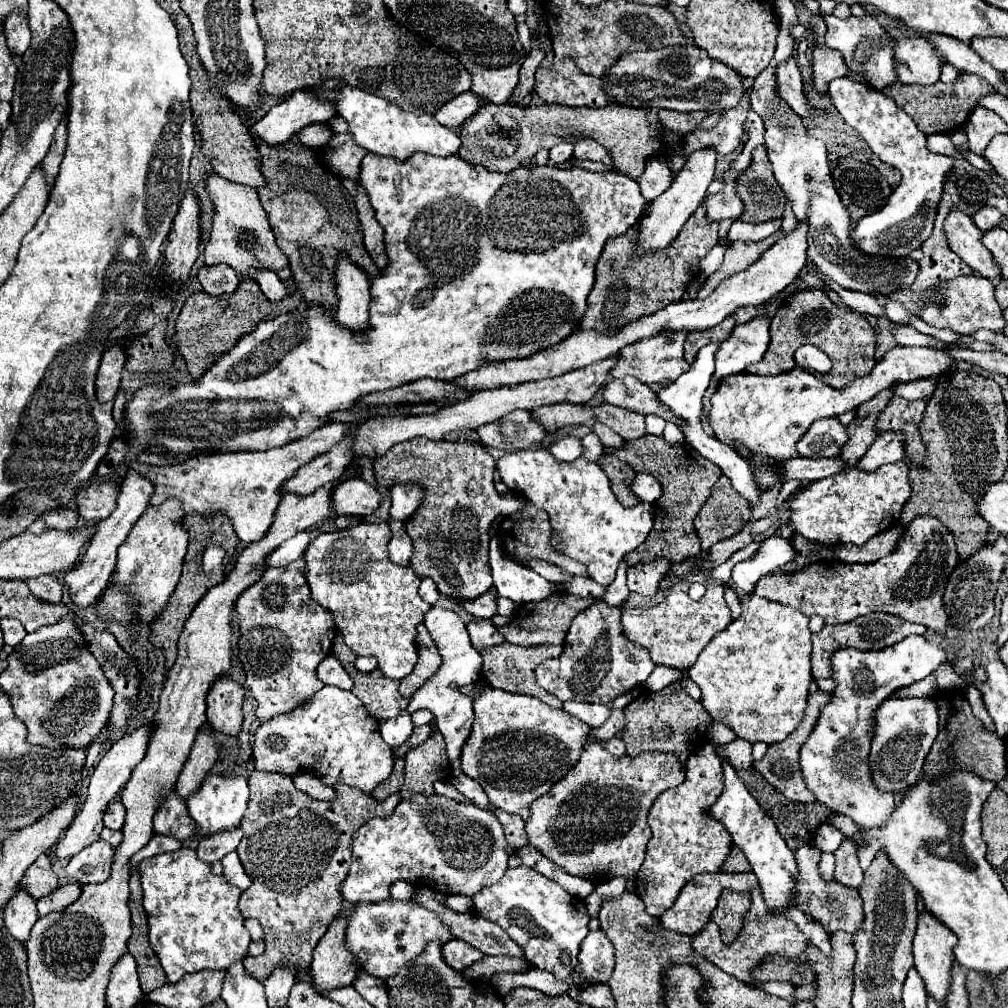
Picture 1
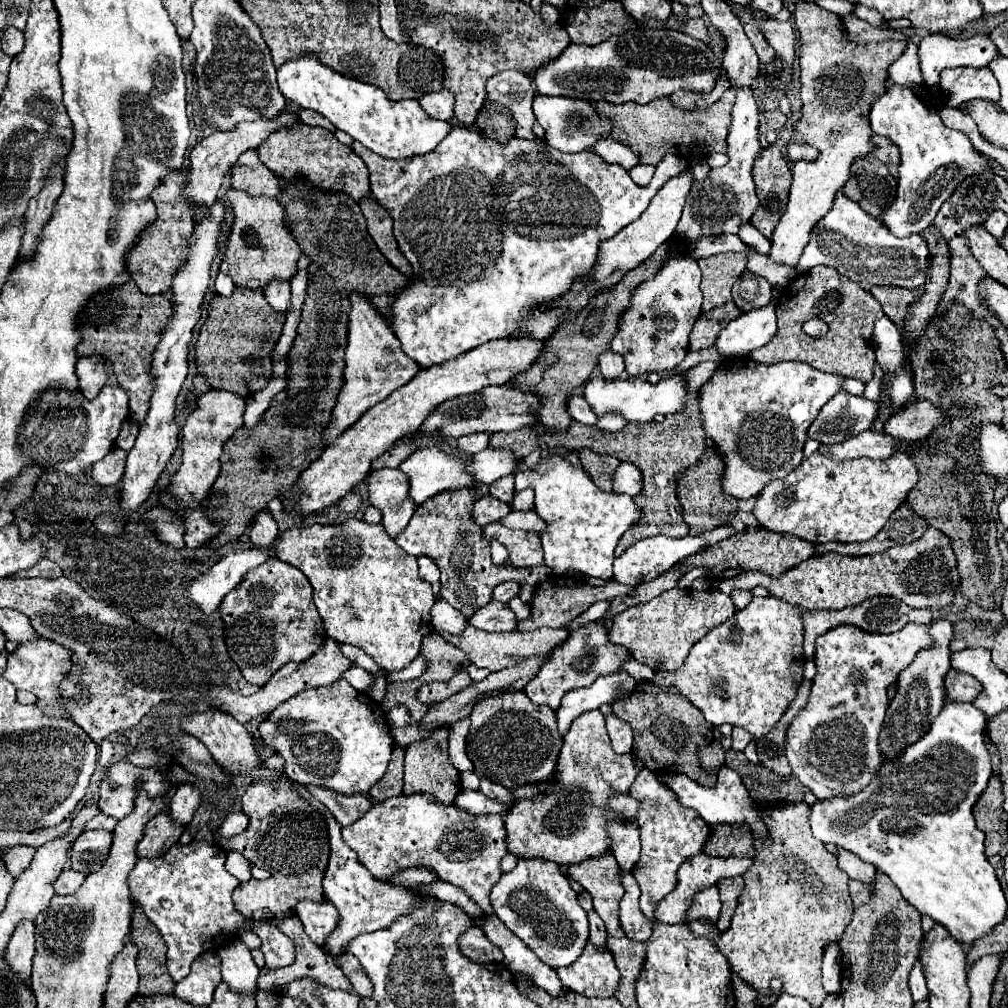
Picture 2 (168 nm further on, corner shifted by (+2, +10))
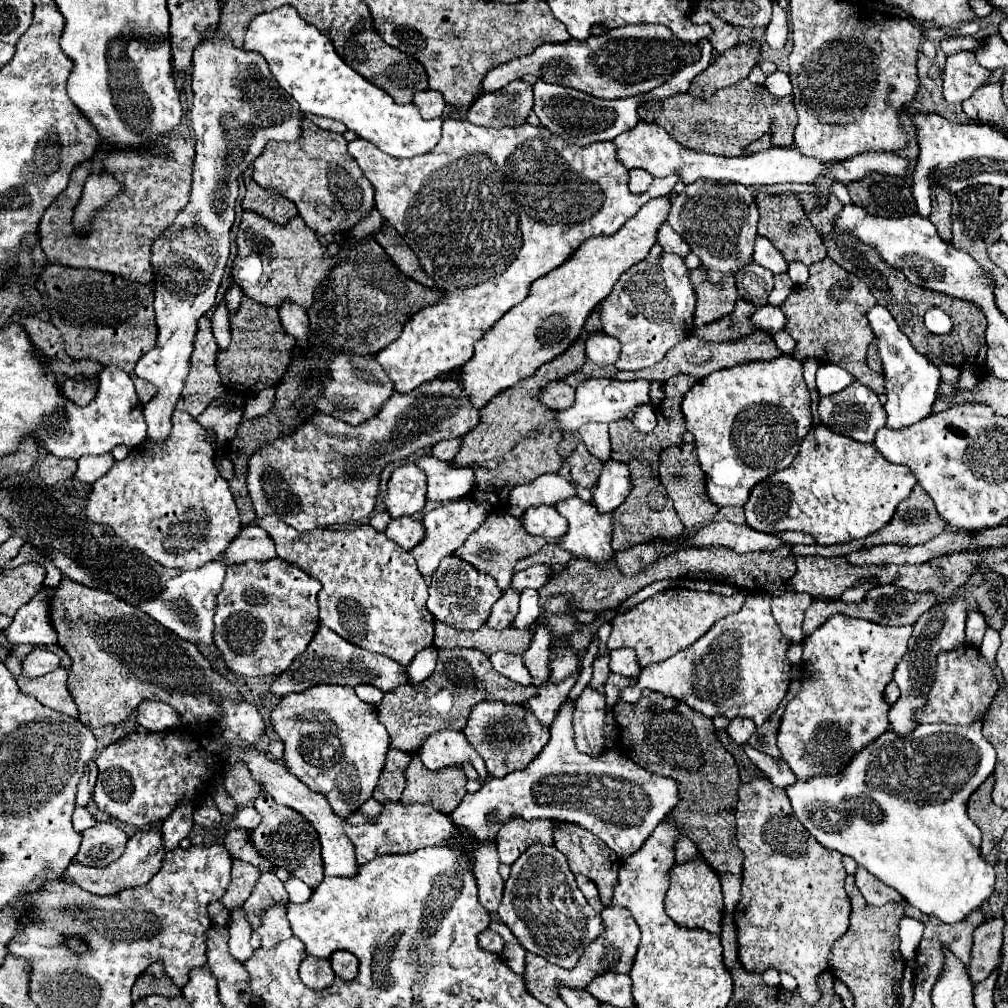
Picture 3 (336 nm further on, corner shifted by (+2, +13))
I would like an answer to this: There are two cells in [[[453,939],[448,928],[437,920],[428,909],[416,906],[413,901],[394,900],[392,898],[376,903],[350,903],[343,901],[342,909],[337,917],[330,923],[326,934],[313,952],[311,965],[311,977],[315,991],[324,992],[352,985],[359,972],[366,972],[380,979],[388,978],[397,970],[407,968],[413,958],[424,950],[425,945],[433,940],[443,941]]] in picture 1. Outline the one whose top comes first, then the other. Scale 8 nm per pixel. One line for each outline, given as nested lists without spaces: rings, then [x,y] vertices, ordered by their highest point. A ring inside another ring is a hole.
[[[392,898],[376,903],[357,903],[349,918],[346,933],[347,948],[355,954],[359,972],[364,971],[380,979],[407,968],[428,942],[440,940],[446,944],[451,939],[453,937],[449,929],[428,909],[416,906],[413,901]]]
[[[343,901],[340,914],[337,915],[337,917],[334,917],[328,930],[326,930],[326,934],[320,939],[319,943],[316,944],[312,962],[311,965],[309,965],[315,991],[332,991],[334,989],[339,989],[339,987],[350,986],[359,974],[357,958],[355,957],[355,954],[348,950],[346,941],[349,918],[351,918],[351,913],[356,907],[357,904],[355,903]]]

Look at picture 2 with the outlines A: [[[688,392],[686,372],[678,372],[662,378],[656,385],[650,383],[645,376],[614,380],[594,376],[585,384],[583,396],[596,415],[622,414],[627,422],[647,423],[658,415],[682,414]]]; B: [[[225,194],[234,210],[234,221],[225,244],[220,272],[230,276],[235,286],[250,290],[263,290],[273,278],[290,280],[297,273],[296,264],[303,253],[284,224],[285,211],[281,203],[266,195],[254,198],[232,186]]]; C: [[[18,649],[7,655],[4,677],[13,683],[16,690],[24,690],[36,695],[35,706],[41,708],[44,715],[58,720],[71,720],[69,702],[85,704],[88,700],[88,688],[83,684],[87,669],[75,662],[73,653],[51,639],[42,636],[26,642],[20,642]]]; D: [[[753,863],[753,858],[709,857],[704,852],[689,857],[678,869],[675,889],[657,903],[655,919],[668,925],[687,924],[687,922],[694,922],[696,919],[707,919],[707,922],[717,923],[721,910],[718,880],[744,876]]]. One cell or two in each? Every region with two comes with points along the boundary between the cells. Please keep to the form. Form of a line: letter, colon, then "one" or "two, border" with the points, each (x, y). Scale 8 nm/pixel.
A: one
B: one
C: one
D: two, border (716, 886), (703, 887), (694, 894), (690, 905), (686, 909), (686, 922)

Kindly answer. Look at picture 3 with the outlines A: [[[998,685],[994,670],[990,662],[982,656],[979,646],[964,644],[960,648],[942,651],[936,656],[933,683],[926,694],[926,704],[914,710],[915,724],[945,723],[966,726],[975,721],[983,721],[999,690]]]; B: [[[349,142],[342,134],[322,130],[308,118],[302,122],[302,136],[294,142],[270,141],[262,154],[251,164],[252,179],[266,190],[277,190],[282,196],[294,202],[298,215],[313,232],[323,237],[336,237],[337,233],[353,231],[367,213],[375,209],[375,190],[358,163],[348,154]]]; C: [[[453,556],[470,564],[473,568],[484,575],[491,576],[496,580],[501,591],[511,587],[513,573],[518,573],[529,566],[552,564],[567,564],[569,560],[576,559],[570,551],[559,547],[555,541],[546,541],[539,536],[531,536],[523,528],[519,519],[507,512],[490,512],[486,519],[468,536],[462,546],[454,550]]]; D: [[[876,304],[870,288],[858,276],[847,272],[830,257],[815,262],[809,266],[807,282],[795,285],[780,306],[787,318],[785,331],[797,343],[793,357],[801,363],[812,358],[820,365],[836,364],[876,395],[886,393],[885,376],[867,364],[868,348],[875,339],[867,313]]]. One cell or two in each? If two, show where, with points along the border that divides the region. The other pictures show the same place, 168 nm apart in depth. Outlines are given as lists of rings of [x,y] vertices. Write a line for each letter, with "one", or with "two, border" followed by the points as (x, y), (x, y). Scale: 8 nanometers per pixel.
A: one
B: one
C: two, border (547, 542), (535, 553), (522, 557), (513, 566), (513, 572)
D: one

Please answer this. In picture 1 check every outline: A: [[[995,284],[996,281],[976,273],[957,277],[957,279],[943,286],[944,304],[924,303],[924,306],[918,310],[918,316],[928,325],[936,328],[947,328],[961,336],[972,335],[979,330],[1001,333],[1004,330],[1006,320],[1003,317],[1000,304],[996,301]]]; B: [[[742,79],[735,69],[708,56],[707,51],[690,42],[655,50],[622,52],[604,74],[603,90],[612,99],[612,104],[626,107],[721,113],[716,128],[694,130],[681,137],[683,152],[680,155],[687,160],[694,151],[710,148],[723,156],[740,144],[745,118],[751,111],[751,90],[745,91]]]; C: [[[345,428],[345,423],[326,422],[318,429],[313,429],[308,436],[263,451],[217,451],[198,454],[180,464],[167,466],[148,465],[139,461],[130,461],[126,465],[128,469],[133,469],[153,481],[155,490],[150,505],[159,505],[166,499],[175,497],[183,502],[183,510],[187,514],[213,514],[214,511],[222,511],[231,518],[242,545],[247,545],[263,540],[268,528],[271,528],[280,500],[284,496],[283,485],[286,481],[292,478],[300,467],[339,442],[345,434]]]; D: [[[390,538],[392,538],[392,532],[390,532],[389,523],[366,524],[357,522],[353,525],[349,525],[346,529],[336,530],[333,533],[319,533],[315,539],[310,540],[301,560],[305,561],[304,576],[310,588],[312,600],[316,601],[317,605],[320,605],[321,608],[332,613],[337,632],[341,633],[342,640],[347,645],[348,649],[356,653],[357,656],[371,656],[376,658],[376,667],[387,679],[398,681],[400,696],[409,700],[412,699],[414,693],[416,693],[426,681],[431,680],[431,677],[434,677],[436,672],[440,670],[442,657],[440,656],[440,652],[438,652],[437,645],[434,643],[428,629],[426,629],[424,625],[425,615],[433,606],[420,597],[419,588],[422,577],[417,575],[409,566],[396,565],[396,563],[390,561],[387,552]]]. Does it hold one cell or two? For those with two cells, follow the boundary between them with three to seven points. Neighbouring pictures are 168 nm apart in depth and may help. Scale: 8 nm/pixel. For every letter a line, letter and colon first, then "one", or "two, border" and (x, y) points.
A: one
B: two, border (745, 91), (734, 106), (721, 114)
C: one
D: two, border (423, 624), (421, 623), (416, 628), (417, 660), (412, 670), (399, 682)

